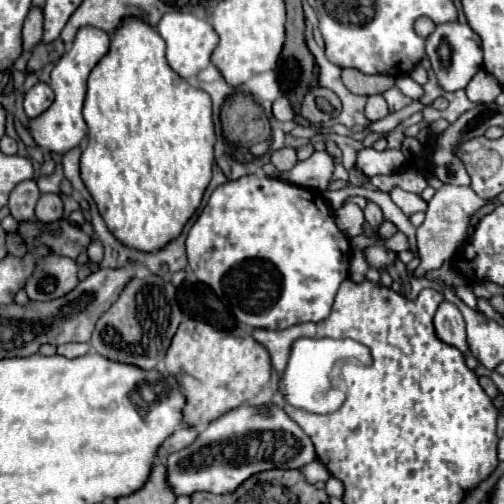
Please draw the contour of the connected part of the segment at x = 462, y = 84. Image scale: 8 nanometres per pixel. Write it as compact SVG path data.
M443 23L437 25L435 31L425 41L425 53L431 61L431 67L435 71L435 77L439 81L439 87L443 91L459 91L465 89L471 77L481 69L483 65L483 53L481 53L481 39L479 35L469 27L461 23Z

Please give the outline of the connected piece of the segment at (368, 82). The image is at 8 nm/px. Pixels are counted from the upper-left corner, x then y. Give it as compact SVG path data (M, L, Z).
M353 69L353 93L355 95L373 95L383 93L385 89L393 87L395 79L391 75L365 75L359 69Z

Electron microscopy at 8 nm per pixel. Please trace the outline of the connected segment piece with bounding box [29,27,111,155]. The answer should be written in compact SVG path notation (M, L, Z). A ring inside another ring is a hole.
M81 27L77 31L77 37L71 49L59 59L59 63L51 71L51 87L55 93L53 105L43 115L29 121L31 135L39 147L65 155L67 151L71 151L83 141L83 137L87 135L87 123L81 115L81 109L83 109L83 99L87 91L87 77L93 71L93 67L99 63L99 59L107 55L109 45L111 45L111 37L97 27Z

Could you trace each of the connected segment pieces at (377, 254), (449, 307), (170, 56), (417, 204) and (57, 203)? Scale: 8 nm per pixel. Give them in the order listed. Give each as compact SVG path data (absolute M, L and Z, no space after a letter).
M369 247L369 249L365 249L365 257L367 257L369 265L375 267L375 269L385 269L395 259L395 255L391 251L385 251L381 247Z
M443 301L435 313L435 331L437 337L449 345L455 345L457 349L461 349L465 353L465 357L471 355L469 345L467 345L467 337L465 337L465 321L461 311L457 309L455 303Z
M167 13L157 25L159 35L167 43L167 63L169 67L179 73L183 79L193 79L199 71L203 71L211 63L211 53L219 43L219 37L209 21L199 19L191 13Z
M393 189L391 191L391 197L393 197L393 203L397 207L401 207L401 211L411 217L413 213L417 211L425 211L427 209L427 203L423 199L419 199L419 195L413 195L413 193L407 193L403 189Z
M45 193L39 197L39 203L35 207L35 217L43 223L53 223L63 219L63 201L55 193Z

